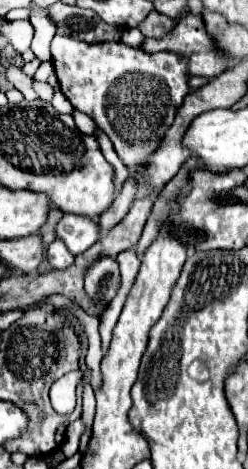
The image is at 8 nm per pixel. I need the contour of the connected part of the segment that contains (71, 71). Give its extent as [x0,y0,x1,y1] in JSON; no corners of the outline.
[51,34,191,170]

